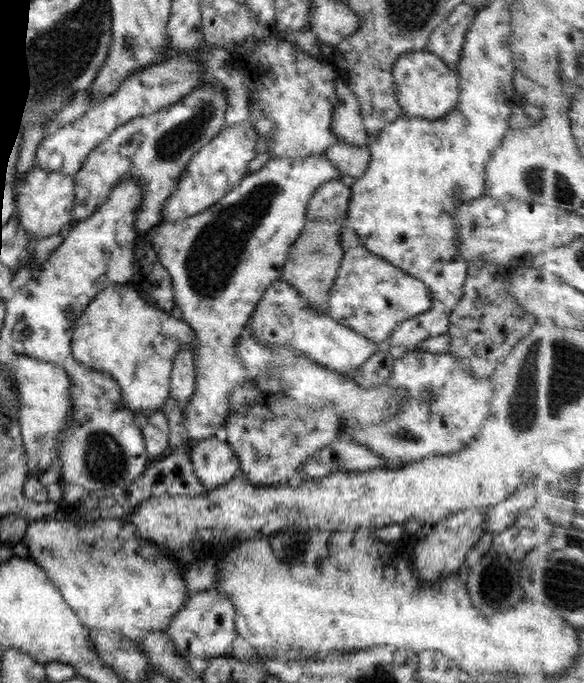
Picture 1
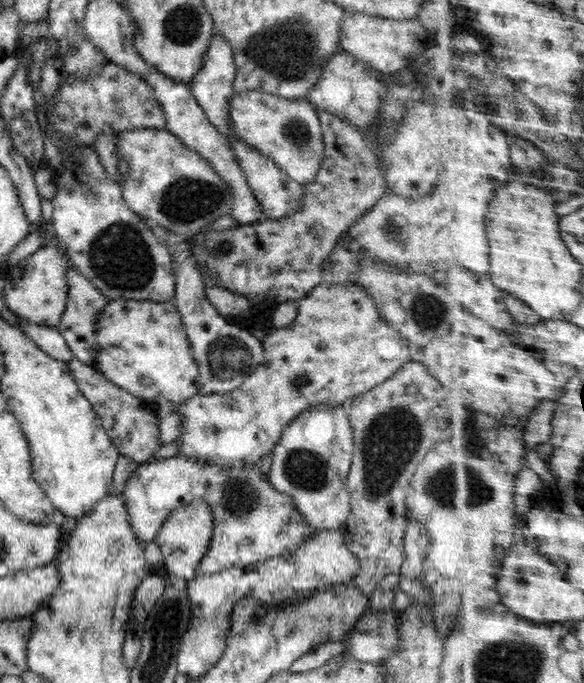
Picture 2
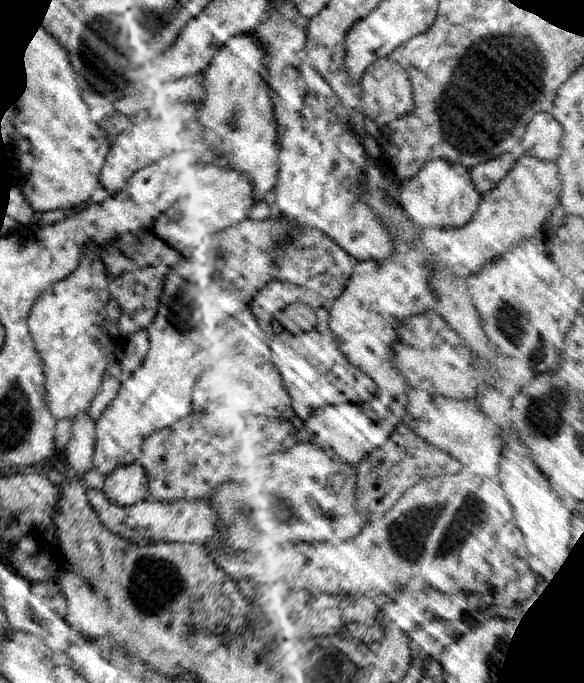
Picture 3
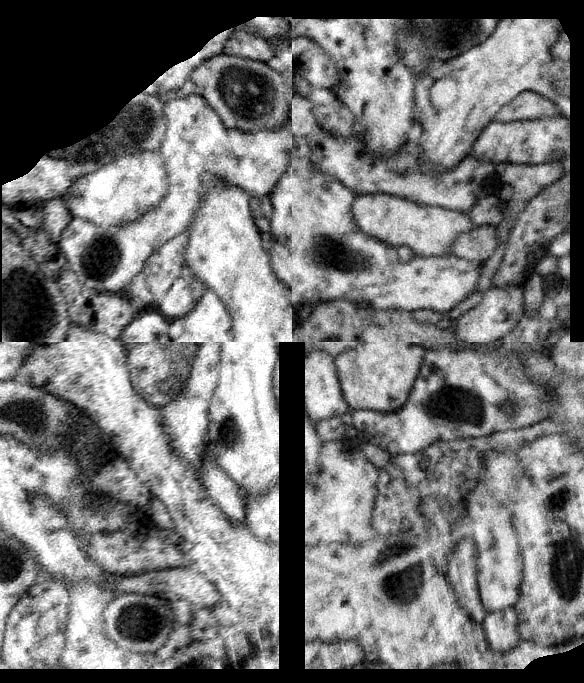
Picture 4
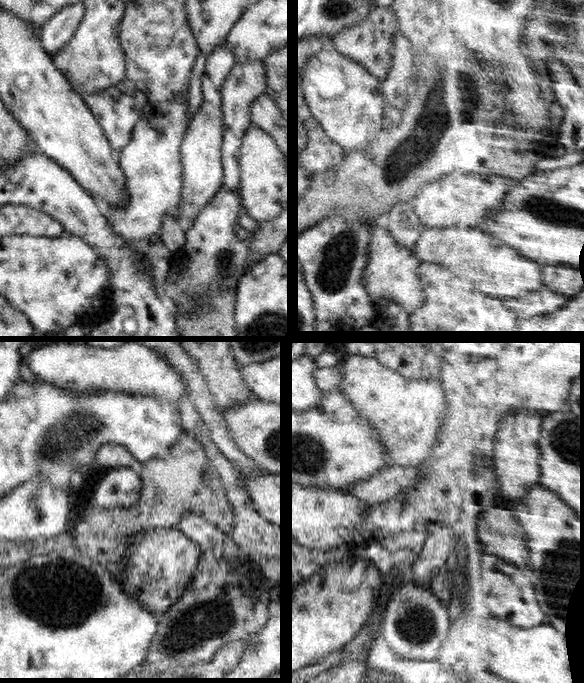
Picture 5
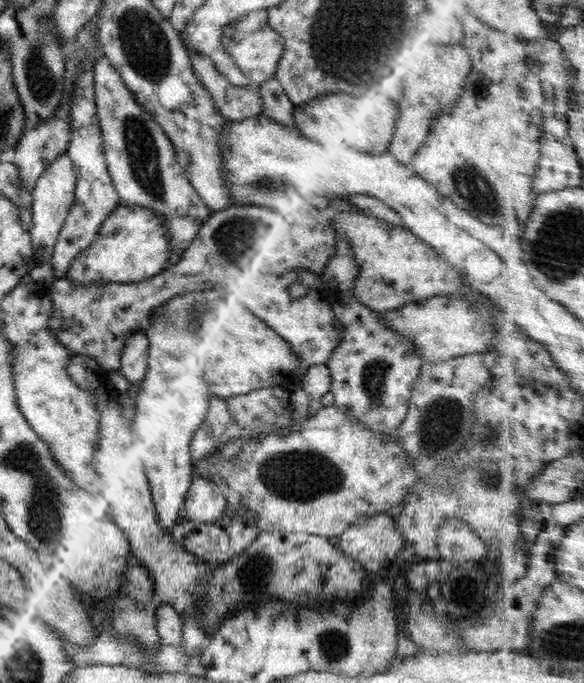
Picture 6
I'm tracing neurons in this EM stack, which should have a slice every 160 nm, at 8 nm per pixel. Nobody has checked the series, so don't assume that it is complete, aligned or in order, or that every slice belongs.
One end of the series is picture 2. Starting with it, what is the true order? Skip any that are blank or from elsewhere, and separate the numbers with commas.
2, 6, 3, 1, 4, 5

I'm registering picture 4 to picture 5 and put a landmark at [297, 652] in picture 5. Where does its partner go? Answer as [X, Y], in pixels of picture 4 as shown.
[54, 520]

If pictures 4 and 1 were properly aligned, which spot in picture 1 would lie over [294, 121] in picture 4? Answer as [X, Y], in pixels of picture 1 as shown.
[87, 211]

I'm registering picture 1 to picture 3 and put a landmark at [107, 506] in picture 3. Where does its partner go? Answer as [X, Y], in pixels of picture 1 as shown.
[217, 493]

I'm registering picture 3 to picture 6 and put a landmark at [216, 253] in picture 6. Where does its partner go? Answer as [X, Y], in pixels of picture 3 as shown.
[258, 247]

